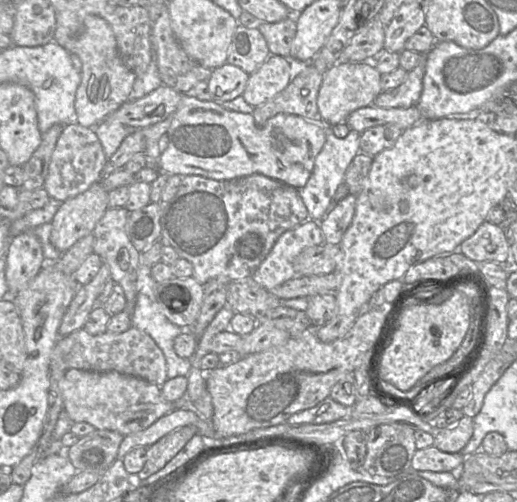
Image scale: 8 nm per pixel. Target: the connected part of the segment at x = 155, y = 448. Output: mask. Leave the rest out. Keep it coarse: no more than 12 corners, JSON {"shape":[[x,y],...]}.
{"shape":[[178,428],[147,448],[138,473],[145,480],[165,467],[198,433]]}

